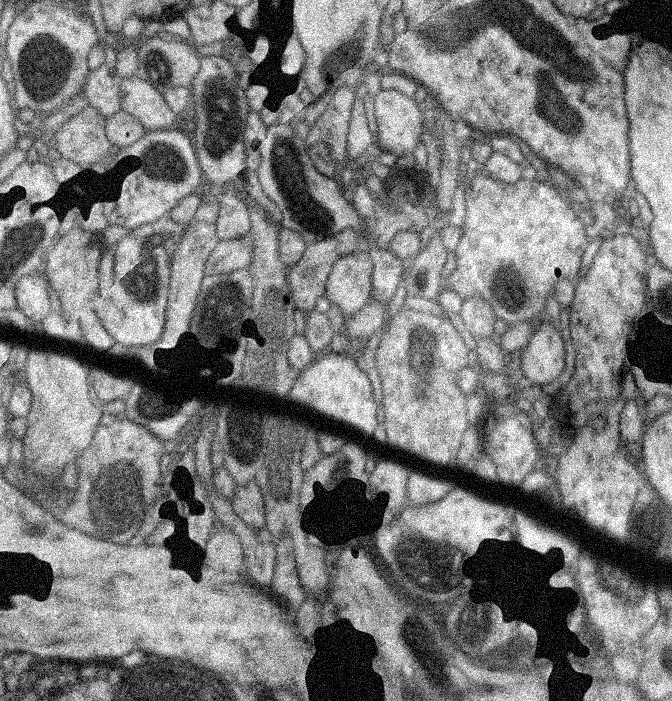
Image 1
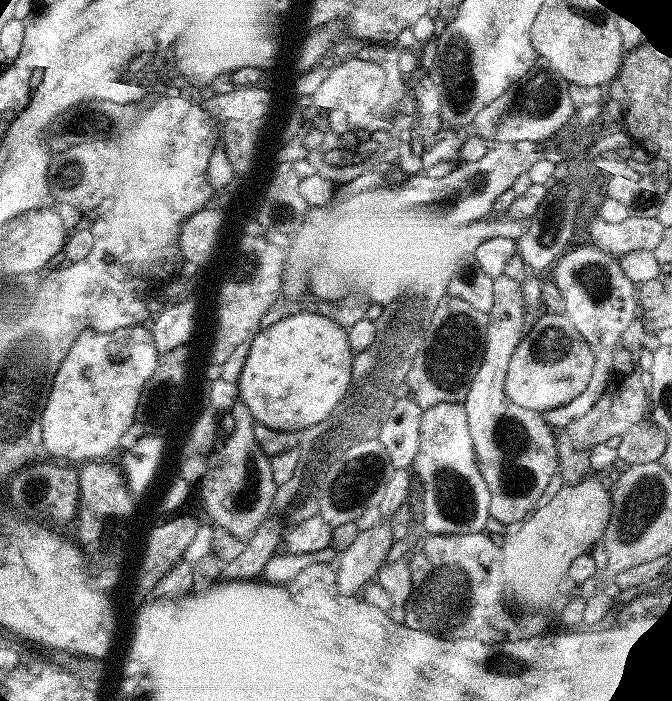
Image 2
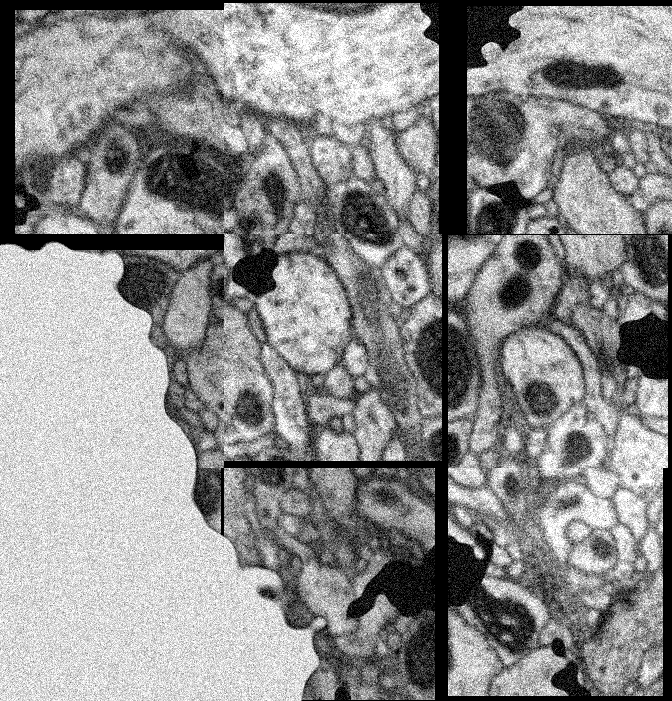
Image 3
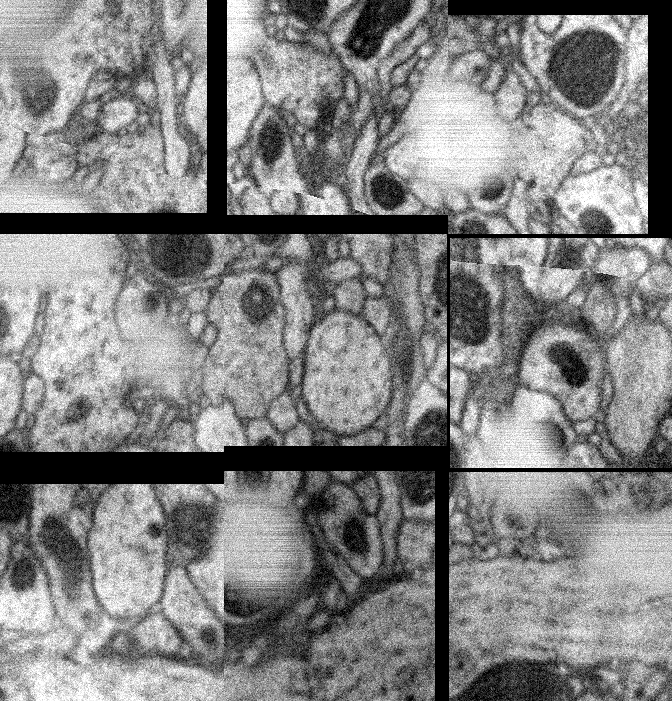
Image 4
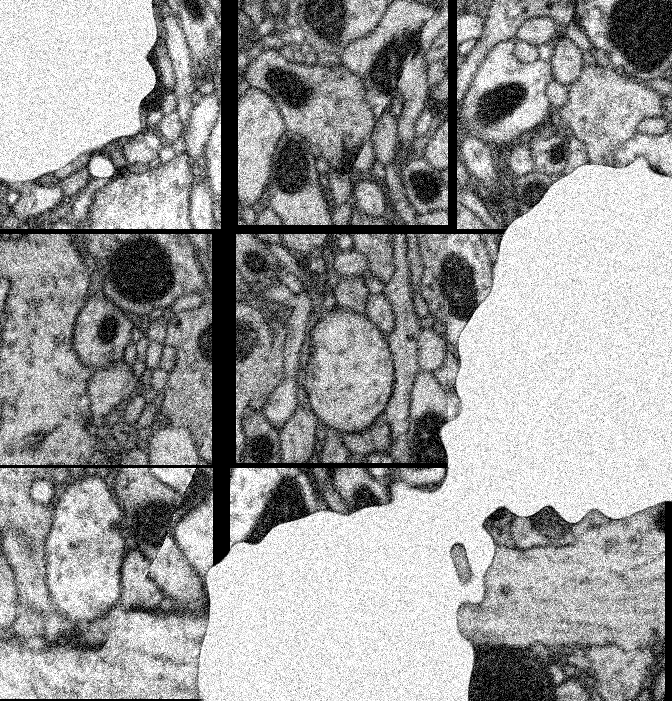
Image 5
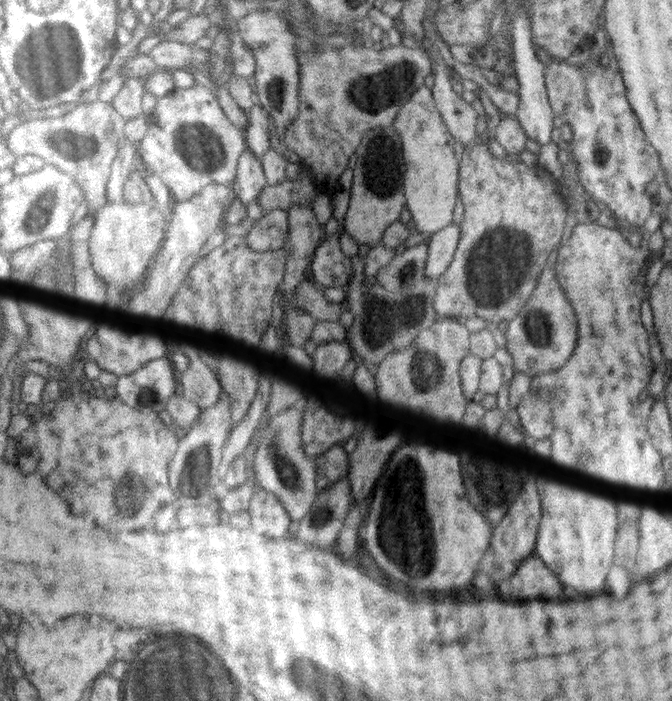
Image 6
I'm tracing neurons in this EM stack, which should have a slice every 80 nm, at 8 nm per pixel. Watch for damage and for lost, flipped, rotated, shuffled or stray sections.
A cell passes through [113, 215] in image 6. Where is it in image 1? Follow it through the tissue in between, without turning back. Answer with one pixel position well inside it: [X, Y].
[130, 286]

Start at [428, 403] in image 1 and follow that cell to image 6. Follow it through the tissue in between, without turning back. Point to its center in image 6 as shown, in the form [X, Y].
[418, 391]

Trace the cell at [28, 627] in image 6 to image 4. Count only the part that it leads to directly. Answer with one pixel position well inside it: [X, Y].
[642, 683]

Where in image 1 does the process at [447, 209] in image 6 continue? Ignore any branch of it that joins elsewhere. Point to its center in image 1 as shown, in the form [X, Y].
[399, 122]

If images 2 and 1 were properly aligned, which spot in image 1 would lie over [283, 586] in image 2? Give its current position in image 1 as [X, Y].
[249, 573]

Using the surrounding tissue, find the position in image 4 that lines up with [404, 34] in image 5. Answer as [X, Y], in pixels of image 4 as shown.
[381, 2]

